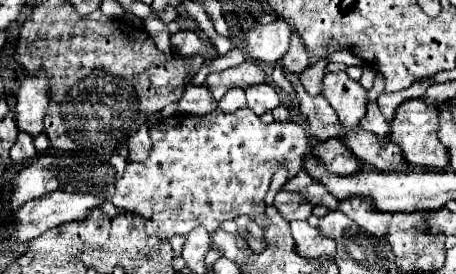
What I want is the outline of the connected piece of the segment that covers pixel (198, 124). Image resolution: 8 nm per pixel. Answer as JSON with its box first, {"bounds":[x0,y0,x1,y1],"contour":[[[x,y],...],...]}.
{"bounds":[110,107,308,241],"contour":[[[248,107],[234,113],[210,113],[210,115],[184,115],[176,113],[158,121],[150,129],[152,151],[142,163],[128,163],[122,179],[116,183],[116,193],[110,201],[116,207],[142,215],[146,233],[168,241],[174,235],[188,235],[194,227],[202,225],[206,231],[216,231],[224,221],[248,215],[254,223],[264,228],[269,225],[264,197],[270,187],[272,173],[280,165],[288,165],[290,177],[300,171],[300,155],[308,155],[308,133],[294,121],[274,121],[264,125]]]}

